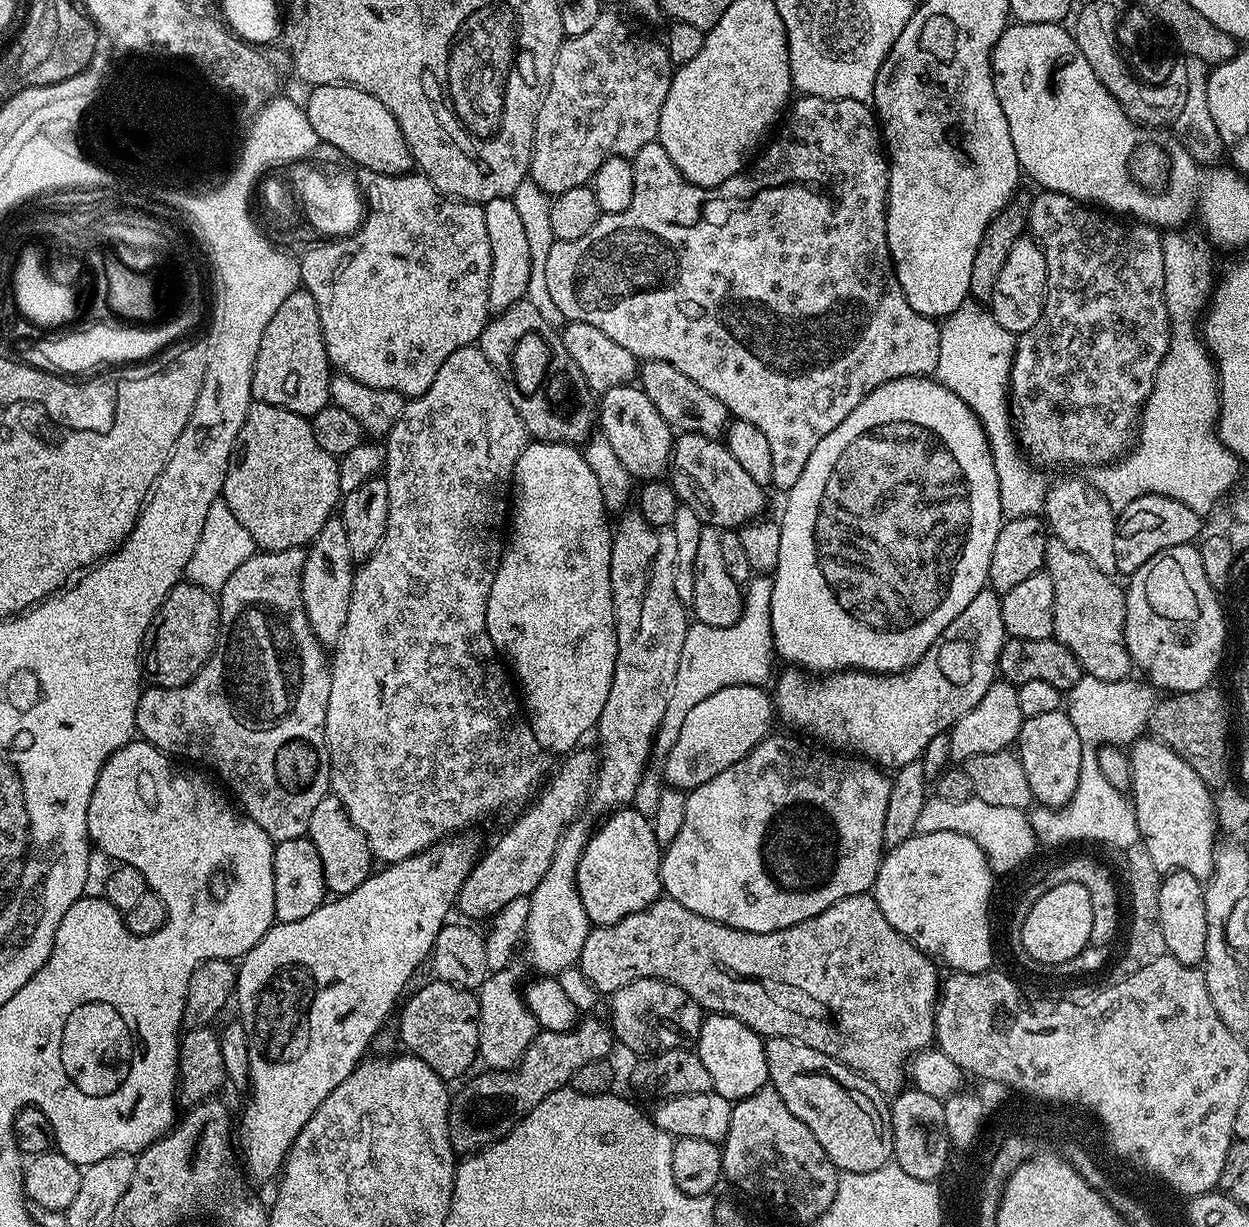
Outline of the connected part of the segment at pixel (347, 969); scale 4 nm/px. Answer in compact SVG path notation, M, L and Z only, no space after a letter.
M456 834L449 839L439 840L437 844L430 845L425 852L417 852L415 856L407 856L406 859L399 860L396 864L381 867L381 872L380 869L373 871L372 875L366 878L366 882L358 886L358 890L354 890L348 896L336 896L329 899L321 904L318 910L314 910L314 914L298 922L273 923L271 930L239 961L234 1004L240 1007L238 1020L243 1024L248 1039L248 1053L250 1054L248 1083L250 1087L246 1092L248 1105L244 1108L244 1117L238 1120L238 1148L242 1153L242 1164L246 1172L246 1167L248 1167L249 1177L252 1175L256 1180L268 1180L273 1175L273 1179L283 1169L284 1157L287 1156L294 1138L298 1138L302 1126L306 1126L314 1110L318 1110L318 1106L322 1106L322 1102L330 1098L330 1090L342 1086L342 1082L346 1082L346 1078L355 1070L356 1065L365 1059L364 1051L367 1050L368 1043L379 1034L384 1019L391 1014L392 1007L394 1007L394 1012L398 1001L405 995L404 987L407 986L408 979L419 970L423 960L425 963L431 957L434 942L449 919L448 911L453 911L462 882L466 882L466 878L472 873L472 867L476 865L478 859L475 842L467 840L466 837L467 835L464 834Z

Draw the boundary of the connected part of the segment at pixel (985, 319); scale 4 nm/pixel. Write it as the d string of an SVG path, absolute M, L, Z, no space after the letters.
M966 302L940 324L938 366L934 373L934 378L946 386L946 390L958 394L958 398L962 398L962 402L966 402L969 410L980 419L984 433L988 435L988 445L992 447L1002 510L1009 520L1040 516L1046 495L1046 483L1028 466L1029 461L1022 455L1022 449L1010 427L1008 379L1016 353L1016 341L1013 332L998 326L991 311L983 303Z

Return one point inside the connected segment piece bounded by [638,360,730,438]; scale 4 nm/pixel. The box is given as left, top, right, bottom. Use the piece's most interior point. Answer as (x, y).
(688, 408)

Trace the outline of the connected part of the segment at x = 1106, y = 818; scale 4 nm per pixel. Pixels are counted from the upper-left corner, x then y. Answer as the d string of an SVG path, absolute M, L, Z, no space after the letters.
M1084 674L1073 688L1067 689L1066 711L1082 742L1082 770L1078 770L1078 790L1074 790L1074 798L1070 798L1068 804L1062 808L1036 806L1031 809L1037 845L1056 848L1071 840L1093 840L1096 844L1127 850L1140 843L1131 799L1125 793L1114 790L1098 766L1098 750L1103 744L1128 746L1145 735L1158 692L1151 684L1140 680L1107 680Z

